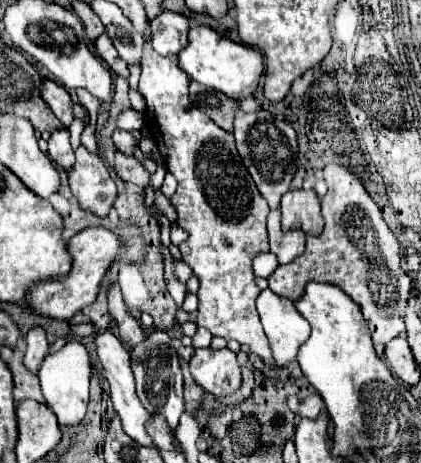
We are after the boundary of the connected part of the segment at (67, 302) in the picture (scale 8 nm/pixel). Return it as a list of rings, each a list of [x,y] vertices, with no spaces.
[[[86,227],[80,233],[76,233],[68,241],[68,249],[74,259],[70,275],[64,281],[42,281],[42,283],[34,285],[30,289],[30,297],[28,297],[32,309],[46,317],[72,319],[78,311],[82,311],[84,307],[88,307],[96,301],[100,283],[108,275],[110,265],[114,263],[116,255],[122,251],[122,247],[124,247],[124,243],[120,241],[120,237],[106,227]]]

